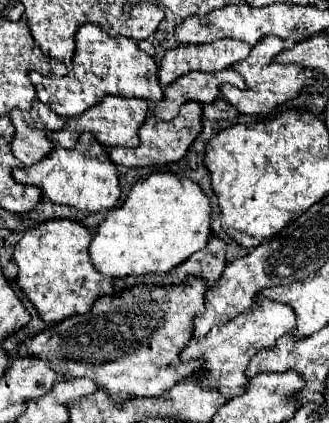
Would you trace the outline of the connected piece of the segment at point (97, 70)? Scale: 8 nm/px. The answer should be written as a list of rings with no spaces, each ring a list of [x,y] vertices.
[[[85,23],[75,35],[73,71],[67,77],[61,77],[53,83],[43,77],[41,83],[35,85],[35,89],[37,89],[37,99],[63,119],[81,115],[89,107],[97,105],[105,95],[139,97],[139,99],[149,99],[153,103],[161,101],[163,97],[155,59],[139,51],[133,39],[123,35],[111,37],[97,23]]]

